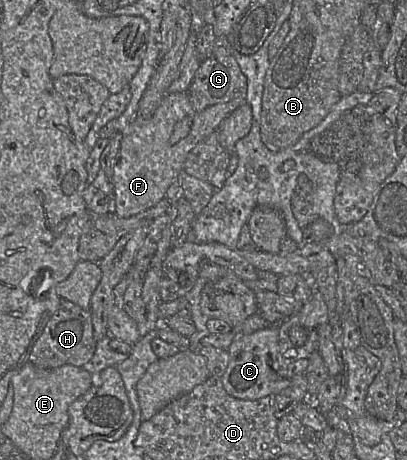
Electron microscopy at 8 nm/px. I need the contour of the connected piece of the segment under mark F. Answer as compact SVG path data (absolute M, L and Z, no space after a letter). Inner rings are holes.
M186 92L166 94L150 119L134 119L121 133L120 148L112 166L114 213L122 218L137 215L166 197L169 186L183 173L189 152L206 136L218 129L220 123L245 100L232 100L196 112ZM185 117L192 118L188 135L177 143L170 142L174 125Z

